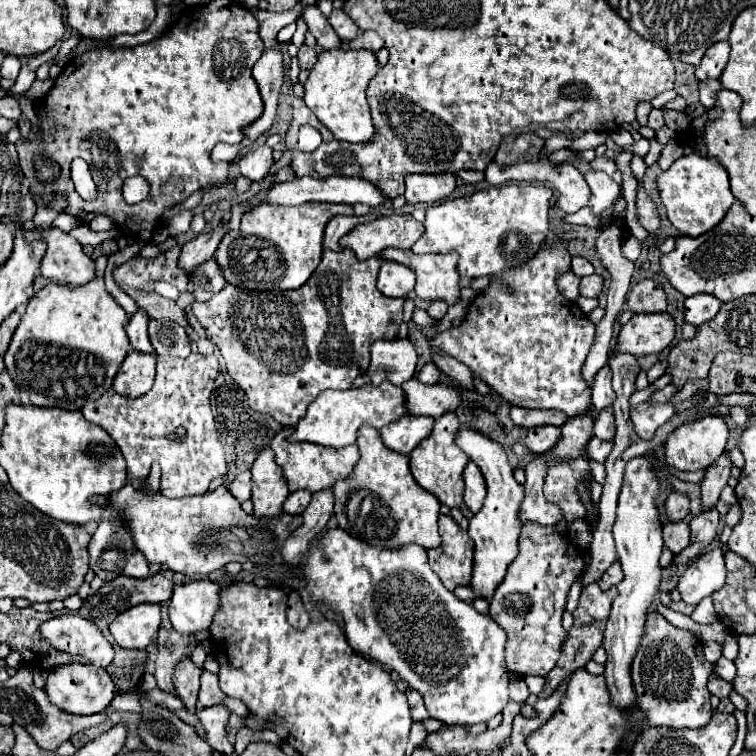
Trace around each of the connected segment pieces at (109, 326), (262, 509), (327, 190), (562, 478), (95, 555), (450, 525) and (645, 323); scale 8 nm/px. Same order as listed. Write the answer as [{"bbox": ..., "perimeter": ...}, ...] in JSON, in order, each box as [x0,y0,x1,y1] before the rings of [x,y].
[{"bbox":[5,257,129,411],"perimeter":[[[107,257],[97,259],[99,277],[91,285],[69,289],[49,283],[31,297],[19,327],[13,333],[5,367],[19,389],[29,393],[37,407],[61,407],[69,411],[81,409],[87,401],[101,397],[115,379],[119,365],[129,351],[125,321],[129,315],[113,301],[103,285],[103,269]]]},{"bbox":[253,449,289,517],"perimeter":[[[263,449],[253,463],[253,515],[273,517],[283,511],[283,501],[289,491],[283,479],[283,469],[275,463],[273,451]]]},{"bbox":[267,177,385,207],"perimeter":[[[303,177],[303,179],[295,179],[289,183],[279,183],[269,191],[267,203],[275,203],[275,205],[303,205],[303,203],[347,203],[347,205],[355,205],[355,203],[363,203],[369,207],[377,207],[385,201],[385,197],[381,197],[381,193],[377,193],[377,189],[373,189],[373,185],[369,185],[369,181],[361,181],[361,179],[353,179],[353,177],[329,177],[329,179],[311,179],[311,177]]]},{"bbox":[543,459,591,521],"perimeter":[[[577,459],[571,465],[567,465],[567,463],[553,465],[553,467],[549,467],[547,477],[545,477],[543,495],[549,503],[555,503],[561,507],[563,517],[567,521],[583,519],[583,515],[585,515],[585,507],[579,501],[577,491],[575,491],[575,485],[581,477],[591,477],[587,459]]]},{"bbox":[89,515,149,581],"perimeter":[[[103,515],[97,531],[89,543],[89,567],[103,581],[111,581],[115,577],[133,577],[147,579],[149,565],[145,557],[133,549],[133,541],[129,541],[129,533],[113,523],[113,517]]]},{"bbox":[429,515,473,591],"perimeter":[[[441,515],[439,517],[439,533],[441,533],[441,549],[429,549],[429,565],[431,569],[439,575],[439,579],[443,581],[443,585],[453,591],[457,585],[469,585],[471,581],[471,571],[473,571],[473,541],[467,535],[467,531],[463,531],[451,515]]]},{"bbox":[615,313,675,355],"perimeter":[[[667,313],[653,315],[633,315],[619,331],[615,353],[629,355],[651,355],[661,353],[675,337],[675,321]]]}]

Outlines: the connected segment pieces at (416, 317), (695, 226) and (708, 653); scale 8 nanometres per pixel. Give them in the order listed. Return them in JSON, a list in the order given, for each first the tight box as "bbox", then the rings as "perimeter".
[{"bbox":[413,309,439,329],"perimeter":[[[417,309],[417,311],[413,313],[413,323],[419,325],[419,327],[425,327],[425,329],[435,329],[435,327],[439,325],[439,321],[433,319],[433,317],[431,317],[427,311],[423,311],[423,309]]]},{"bbox":[657,153,735,237],"perimeter":[[[699,153],[679,157],[667,171],[663,171],[657,177],[657,189],[667,219],[675,229],[689,237],[699,237],[711,231],[715,225],[721,223],[727,209],[735,203],[735,197],[731,195],[729,189],[727,171],[721,165],[717,165],[717,161],[707,159]]]},{"bbox":[703,641,722,664],"perimeter":[[[707,641],[703,644],[703,651],[705,658],[715,664],[718,659],[722,656],[721,646],[715,641]]]}]

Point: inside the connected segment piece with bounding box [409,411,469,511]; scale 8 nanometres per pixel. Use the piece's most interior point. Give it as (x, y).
(437, 463)

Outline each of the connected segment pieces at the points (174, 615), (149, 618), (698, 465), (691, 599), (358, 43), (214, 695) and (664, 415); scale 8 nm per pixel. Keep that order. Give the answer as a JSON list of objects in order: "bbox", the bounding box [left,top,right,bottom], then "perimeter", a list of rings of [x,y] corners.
[{"bbox":[169,579,219,635],"perimeter":[[[195,579],[183,585],[175,585],[173,589],[173,597],[169,599],[169,619],[175,631],[185,633],[185,635],[193,635],[195,631],[207,631],[213,619],[213,613],[217,609],[217,593],[219,593],[219,585],[209,581],[209,579]]]},{"bbox":[109,603,161,649],"perimeter":[[[143,603],[121,613],[111,625],[109,631],[123,649],[145,649],[151,641],[157,639],[161,627],[159,605]]]},{"bbox":[665,415,729,471],"perimeter":[[[705,415],[699,417],[693,423],[677,427],[673,433],[669,433],[665,441],[665,461],[679,471],[697,471],[705,469],[711,463],[719,459],[719,455],[725,451],[725,443],[729,437],[729,429],[725,425],[725,419],[721,415]]]},{"bbox":[677,549,725,605],"perimeter":[[[713,549],[703,553],[697,561],[693,561],[683,577],[677,583],[677,591],[681,593],[681,599],[689,605],[697,605],[701,599],[709,597],[713,591],[721,589],[725,585],[725,561],[723,561],[723,549]]]},{"bbox":[347,31,383,51],"perimeter":[[[361,31],[353,41],[347,43],[349,49],[367,49],[367,51],[379,51],[383,47],[381,37],[375,31]]]},{"bbox":[197,671,225,707],"perimeter":[[[203,671],[201,673],[201,689],[199,689],[199,697],[197,697],[197,707],[211,707],[217,705],[225,695],[219,689],[217,683],[217,675],[211,671]]]},{"bbox":[631,403,675,439],"perimeter":[[[641,403],[631,411],[631,421],[635,427],[635,433],[641,439],[653,439],[655,431],[669,421],[675,415],[673,403],[663,403],[663,405],[649,405]]]}]

